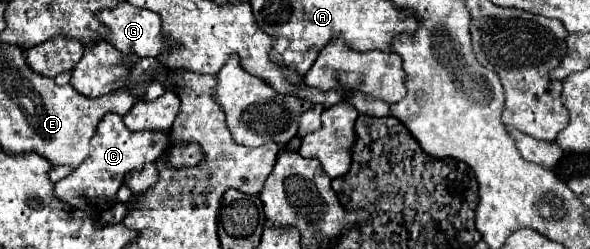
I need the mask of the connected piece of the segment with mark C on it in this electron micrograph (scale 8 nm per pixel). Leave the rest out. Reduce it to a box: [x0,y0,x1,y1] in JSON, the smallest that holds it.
[54,112,168,218]

